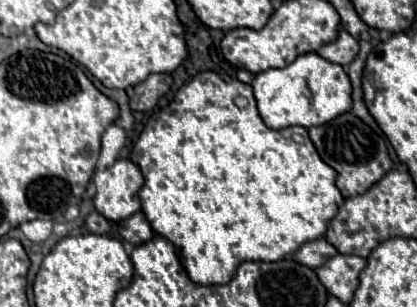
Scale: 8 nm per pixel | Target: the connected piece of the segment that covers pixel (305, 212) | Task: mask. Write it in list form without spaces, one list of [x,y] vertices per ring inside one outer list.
[[[216,71],[198,73],[190,83],[186,83],[176,93],[174,101],[166,109],[158,111],[150,117],[150,121],[146,123],[142,135],[138,137],[138,141],[134,145],[132,161],[140,165],[142,175],[146,179],[144,187],[140,189],[140,201],[142,201],[142,211],[146,215],[146,219],[150,221],[152,229],[158,235],[166,237],[168,241],[172,241],[176,245],[176,249],[182,255],[182,265],[186,267],[190,279],[200,285],[224,285],[232,279],[232,275],[236,275],[238,265],[244,261],[278,261],[278,259],[284,259],[286,255],[292,255],[304,243],[324,237],[328,223],[336,215],[338,207],[344,203],[342,193],[336,187],[336,171],[320,159],[314,143],[308,137],[308,129],[298,127],[298,125],[284,127],[284,129],[266,127],[266,123],[260,119],[260,113],[256,109],[256,99],[254,99],[252,87],[248,83],[240,83],[238,79],[234,79],[226,73],[216,73]]]

